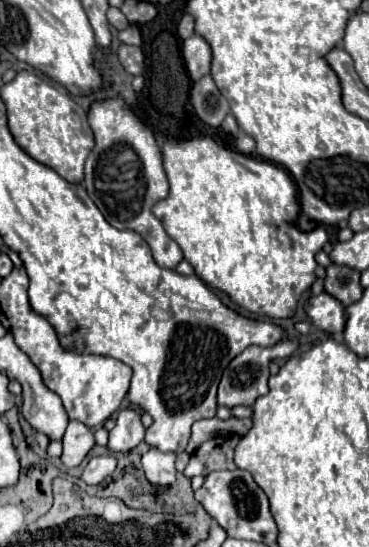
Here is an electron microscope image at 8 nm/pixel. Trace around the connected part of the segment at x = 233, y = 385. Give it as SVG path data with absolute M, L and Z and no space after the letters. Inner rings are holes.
M288 339L288 341L282 341L274 347L258 347L258 345L252 345L252 347L246 347L240 355L236 355L236 359L232 359L232 363L228 363L228 367L224 369L222 373L222 379L220 379L220 385L218 385L218 405L224 405L228 409L236 407L236 405L246 405L250 407L260 395L266 395L268 393L268 363L274 359L274 357L280 357L280 355L292 355L296 349L298 349L298 339Z

